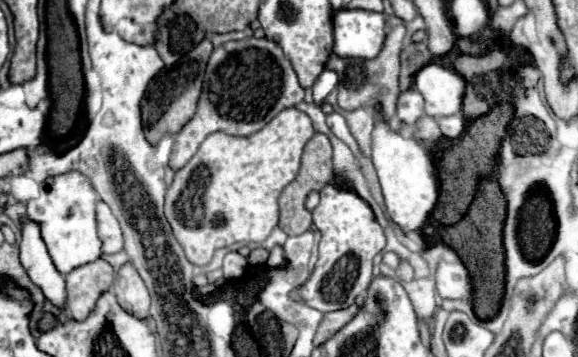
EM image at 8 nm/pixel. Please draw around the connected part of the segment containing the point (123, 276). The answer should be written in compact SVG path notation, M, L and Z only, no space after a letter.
M126 263L118 275L116 275L116 281L112 285L112 291L118 299L118 305L138 317L138 319L146 319L148 317L148 309L150 309L150 293L144 285L144 281L140 279L138 271L134 269L132 263Z

